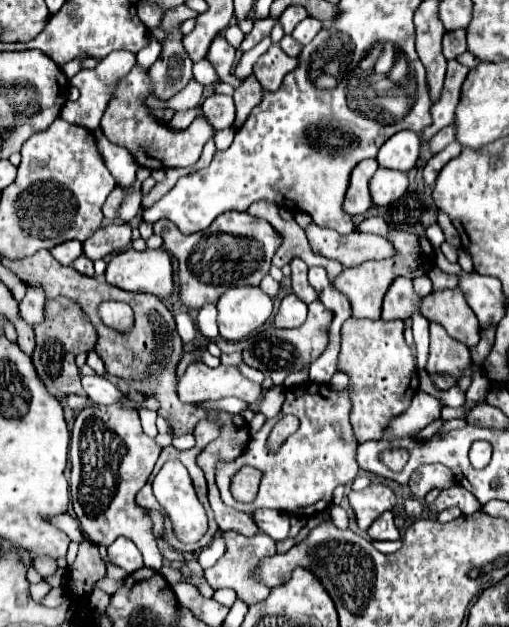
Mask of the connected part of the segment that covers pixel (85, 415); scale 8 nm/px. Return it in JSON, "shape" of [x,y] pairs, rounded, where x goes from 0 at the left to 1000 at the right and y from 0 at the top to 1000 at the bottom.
{"shape":[[[240,644],[173,648],[173,651],[157,654],[157,660],[149,663],[141,692],[138,692],[138,740],[141,740],[138,791],[141,791],[141,804],[145,804],[145,813],[157,829],[165,855],[181,868],[200,868],[200,871],[216,871],[224,864],[224,858],[232,858],[232,855],[251,855],[279,877],[279,887],[287,890],[287,903],[299,909],[314,909],[322,890],[306,871],[306,858],[295,845],[299,836],[295,836],[287,813],[267,804],[267,788],[295,762],[303,740],[314,727],[314,718],[318,715],[303,705],[303,699],[283,692],[271,657],[263,657],[259,651],[240,648]]]}

